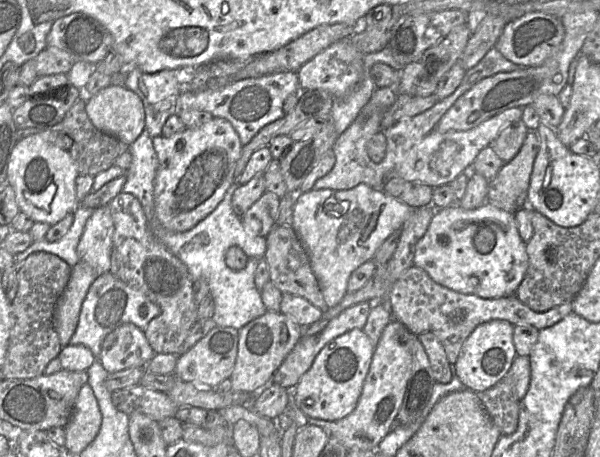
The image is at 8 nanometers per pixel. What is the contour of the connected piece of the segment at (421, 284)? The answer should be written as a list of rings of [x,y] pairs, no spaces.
[[[411,265],[392,284],[387,294],[387,301],[393,318],[405,325],[410,332],[415,335],[431,332],[437,336],[451,365],[455,365],[465,340],[482,323],[505,320],[513,326],[528,324],[541,330],[553,326],[573,312],[571,303],[565,303],[541,313],[531,310],[516,295],[484,299],[455,292],[436,283],[425,270],[415,265]]]

